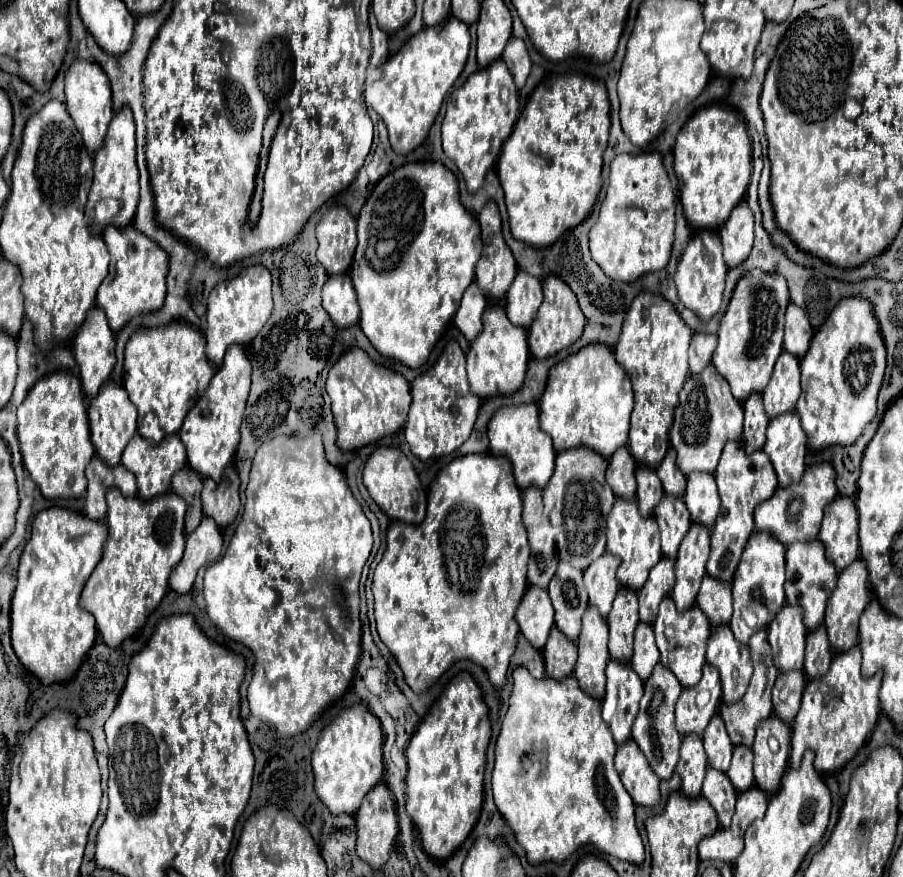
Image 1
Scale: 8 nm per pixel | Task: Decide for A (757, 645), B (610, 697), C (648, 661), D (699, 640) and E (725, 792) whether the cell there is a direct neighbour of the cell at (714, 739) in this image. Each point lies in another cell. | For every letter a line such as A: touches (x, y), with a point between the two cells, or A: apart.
A: touches (725, 728)
B: apart
C: apart
D: apart
E: touches (717, 769)

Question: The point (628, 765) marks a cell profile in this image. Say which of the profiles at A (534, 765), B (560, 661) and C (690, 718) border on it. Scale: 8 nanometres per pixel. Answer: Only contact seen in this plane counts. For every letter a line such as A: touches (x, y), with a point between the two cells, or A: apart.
A: touches (620, 778)
B: apart
C: apart

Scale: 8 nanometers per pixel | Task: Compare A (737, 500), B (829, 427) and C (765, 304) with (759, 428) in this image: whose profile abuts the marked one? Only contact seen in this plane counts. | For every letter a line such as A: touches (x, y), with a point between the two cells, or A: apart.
A: touches (747, 452)
B: apart
C: touches (751, 394)

